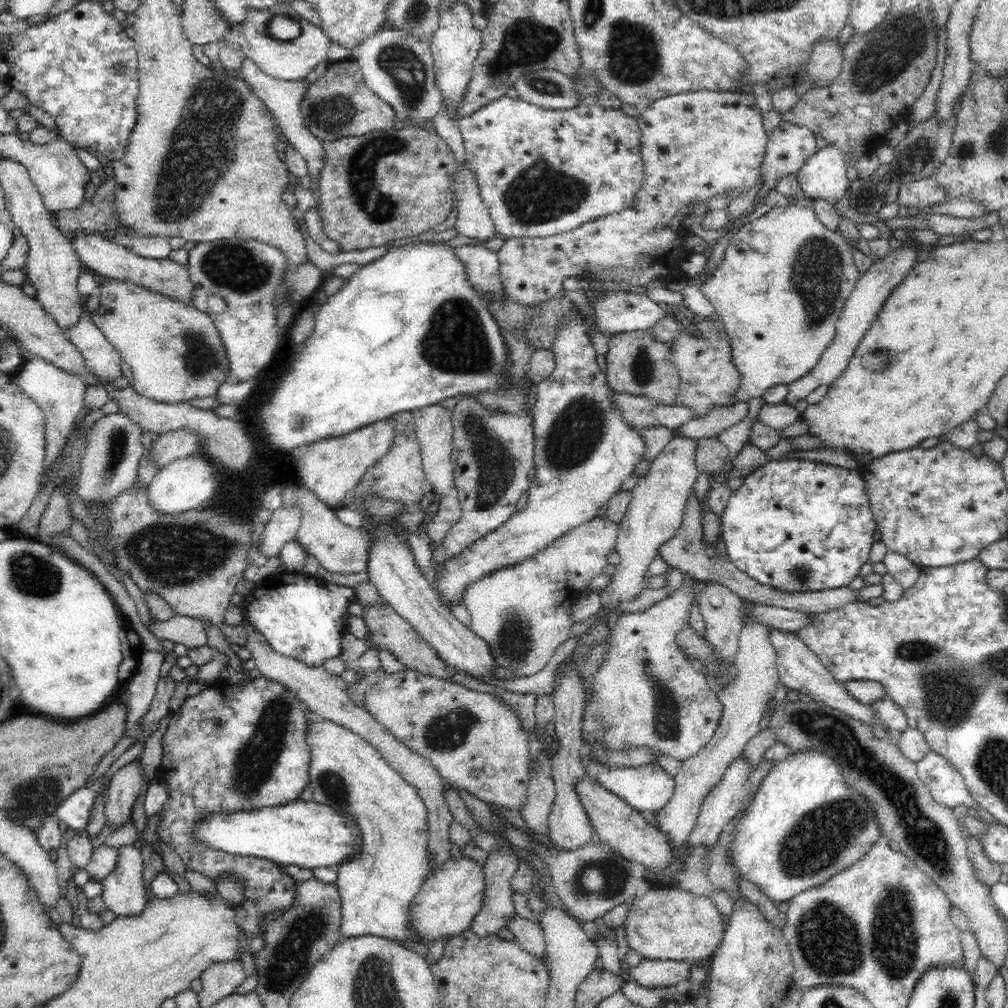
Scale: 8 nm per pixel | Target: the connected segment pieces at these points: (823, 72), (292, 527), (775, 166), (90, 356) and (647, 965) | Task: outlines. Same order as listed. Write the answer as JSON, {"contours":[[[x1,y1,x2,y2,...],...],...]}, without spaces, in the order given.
{"contours":[[[820,38,813,47,807,62,807,75,812,79,813,87,830,87,841,71,843,48,838,40]],[[297,506,275,510,267,525,260,526,260,554,266,558,278,556,282,546,295,540,300,521,301,510]],[[782,121,768,134,767,149,761,164,764,186,758,192,754,203,759,203,769,190,775,188,778,180,788,173,797,174,801,166,816,152,816,136,806,127,799,127]],[[83,308,75,325,67,328,66,336,80,351,88,369,96,378,113,382,122,376,120,353,108,341,108,337,95,325,92,310]],[[642,960,628,974,633,982,648,989,668,988,690,976,690,961]]]}

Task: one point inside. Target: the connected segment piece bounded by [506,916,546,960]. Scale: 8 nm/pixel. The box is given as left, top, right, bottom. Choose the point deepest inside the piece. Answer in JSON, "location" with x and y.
{"location":[528,935]}

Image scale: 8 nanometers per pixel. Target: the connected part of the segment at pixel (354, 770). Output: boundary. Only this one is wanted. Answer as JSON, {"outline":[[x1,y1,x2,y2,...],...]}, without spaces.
{"outline":[[309,721,307,724,307,731,305,732,305,742,307,742,309,748,309,784,308,786,313,790,313,801,317,803,324,803,326,806,336,807,338,810,342,810,346,814,352,814,352,817,356,820,356,825,360,829,360,835,362,835,363,846,360,846,359,857,356,854,348,860,344,860,343,864,336,866,338,869,338,878,336,878,336,886,338,887,341,898,341,909,339,914,342,918,342,924,340,926,340,938,341,940,352,939,358,936,376,936,380,938,386,938,394,942,408,941,414,939,420,942,420,938,417,938,416,934,412,934,412,931,408,930,408,911,410,910,411,900,413,896,420,890,420,887,424,884,424,881,430,876,429,870,431,869,429,863,429,854,426,847,428,844,427,835,427,810,423,800,419,797,417,790,411,784,408,784,406,780,402,778,402,775,394,770,383,758,382,755,373,747,369,742,366,742,361,736,354,734,348,728,344,728,332,721]]}

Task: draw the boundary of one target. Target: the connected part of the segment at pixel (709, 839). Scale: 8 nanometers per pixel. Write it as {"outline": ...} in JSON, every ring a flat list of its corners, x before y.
{"outline":[[738,756,736,760,732,760,730,766,725,770,724,776,720,779,720,782,716,783,716,786,709,790,708,796,702,803,700,812,697,816,697,821,694,828,691,830,685,844,694,848,694,846,703,846,706,849,712,848,718,838,720,838,720,832,730,823,732,818,736,817,742,808,744,808,744,798,748,792,744,789,744,783,749,779,750,770,747,760,744,756]]}

